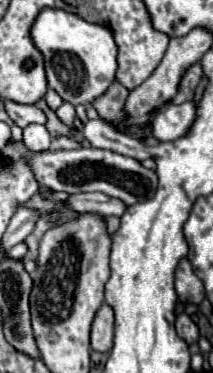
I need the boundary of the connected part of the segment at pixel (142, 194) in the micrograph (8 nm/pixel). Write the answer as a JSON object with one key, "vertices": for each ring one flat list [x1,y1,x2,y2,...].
{"vertices":[[76,148,76,150,46,150,46,152,28,152,26,162,40,186,48,186,52,190,62,190,68,194,80,192,102,192,106,196,118,198,128,206,150,200,156,192,156,172,144,168,138,160,122,156,112,150,102,148]]}

